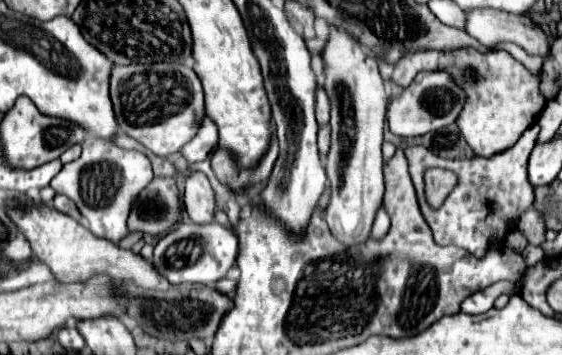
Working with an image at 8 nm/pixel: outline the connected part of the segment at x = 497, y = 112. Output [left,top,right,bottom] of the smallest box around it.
[392,48,546,156]

